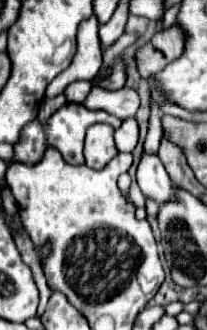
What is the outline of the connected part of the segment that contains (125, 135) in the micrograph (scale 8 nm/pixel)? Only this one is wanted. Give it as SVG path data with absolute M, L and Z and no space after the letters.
M130 117L122 123L122 127L114 133L114 141L116 141L116 149L120 153L130 153L134 149L134 145L138 143L138 125L136 125L134 117Z

